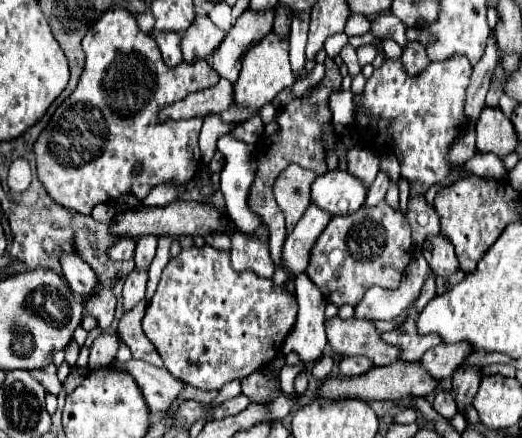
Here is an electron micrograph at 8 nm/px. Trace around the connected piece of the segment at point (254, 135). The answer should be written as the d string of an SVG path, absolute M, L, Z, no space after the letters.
M255 113L251 119L239 123L237 127L233 127L229 133L235 135L237 139L241 139L241 141L247 141L247 143L253 145L253 143L257 143L257 141L261 139L261 135L263 135L263 119L261 119L259 113Z

